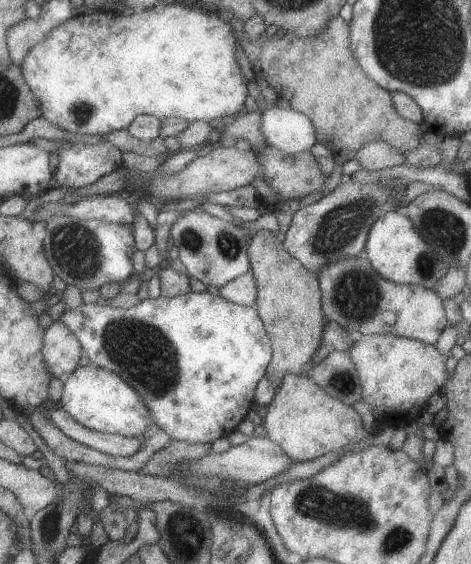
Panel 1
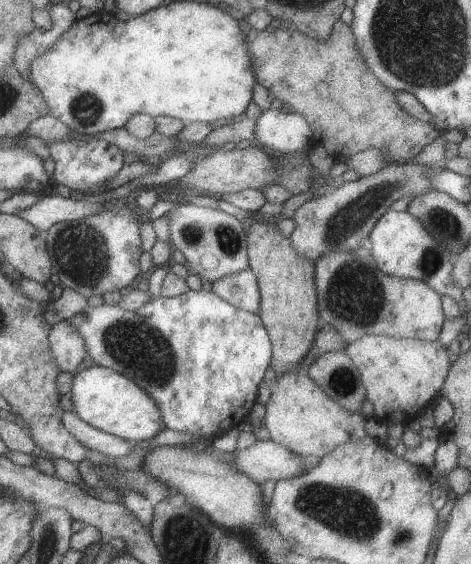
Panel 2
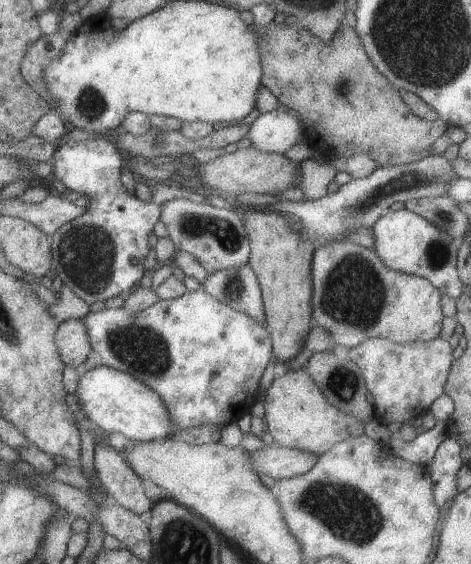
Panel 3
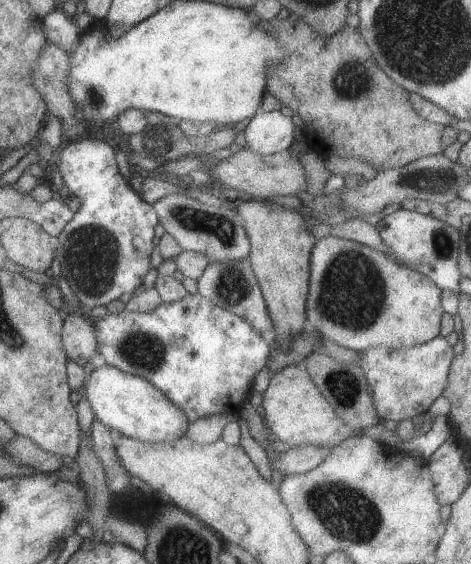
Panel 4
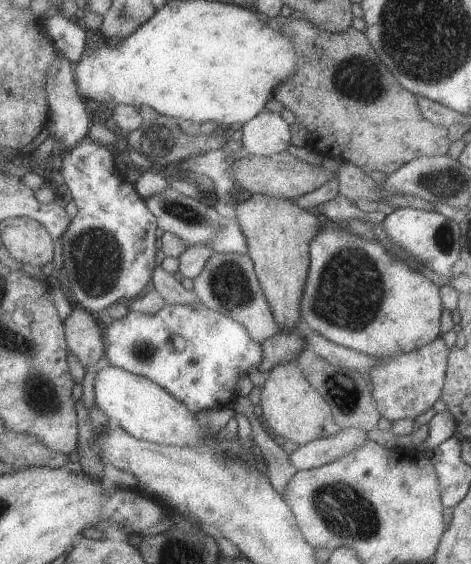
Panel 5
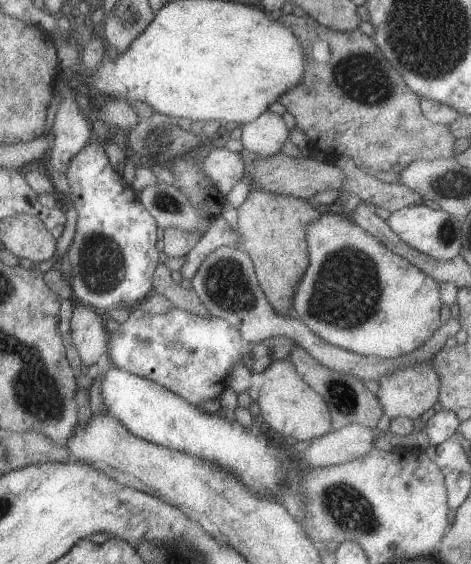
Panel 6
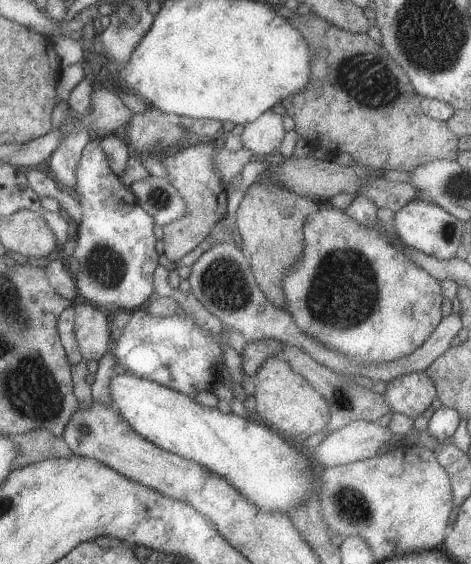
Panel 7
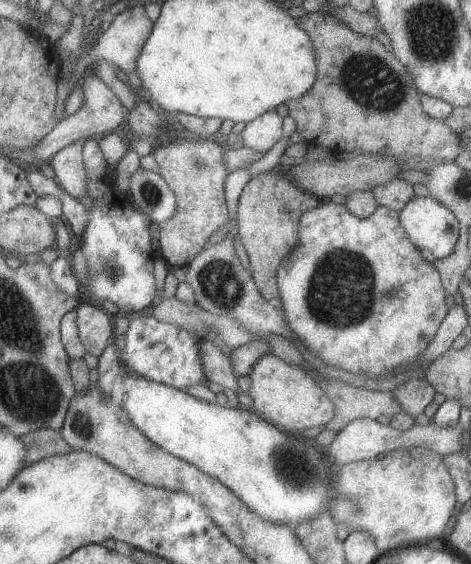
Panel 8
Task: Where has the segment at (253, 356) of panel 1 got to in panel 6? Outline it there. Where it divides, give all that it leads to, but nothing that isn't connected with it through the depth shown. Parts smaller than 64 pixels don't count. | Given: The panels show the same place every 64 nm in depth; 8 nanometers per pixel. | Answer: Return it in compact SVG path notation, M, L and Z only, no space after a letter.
M171 306L169 312L161 316L149 316L133 308L129 320L119 324L117 332L109 332L107 354L115 368L151 380L191 406L199 406L201 402L215 400L225 392L229 370L237 362L243 362L245 354L251 358L249 350L251 344L243 342L239 330L225 320L217 316L201 318L201 314L191 314Z

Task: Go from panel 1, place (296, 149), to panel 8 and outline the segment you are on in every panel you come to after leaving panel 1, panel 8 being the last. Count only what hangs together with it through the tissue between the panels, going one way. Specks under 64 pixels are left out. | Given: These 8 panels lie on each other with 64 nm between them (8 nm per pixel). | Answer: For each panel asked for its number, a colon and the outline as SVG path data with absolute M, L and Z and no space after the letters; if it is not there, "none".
2: M267 110L255 120L255 140L269 154L295 154L311 144L311 130L301 114L291 110Z
3: M291 112L259 114L247 130L251 146L263 154L285 154L303 140L303 124Z
4: M257 112L243 130L247 148L261 156L273 156L289 150L295 142L295 126L281 112Z
5: M259 112L253 120L243 124L243 138L241 144L249 156L275 156L279 152L285 152L291 144L293 132L291 126L281 118L281 114L275 112Z
6: M263 112L255 120L241 126L241 144L243 150L255 156L275 156L281 152L281 146L291 138L291 130L287 130L283 116L273 112Z
7: M267 110L257 120L243 126L241 142L243 148L255 156L269 156L271 152L277 152L285 134L287 132L283 130L283 118Z
8: M267 110L261 116L257 116L255 120L247 122L241 132L243 146L259 154L269 152L281 138L281 120L283 116L277 110Z

